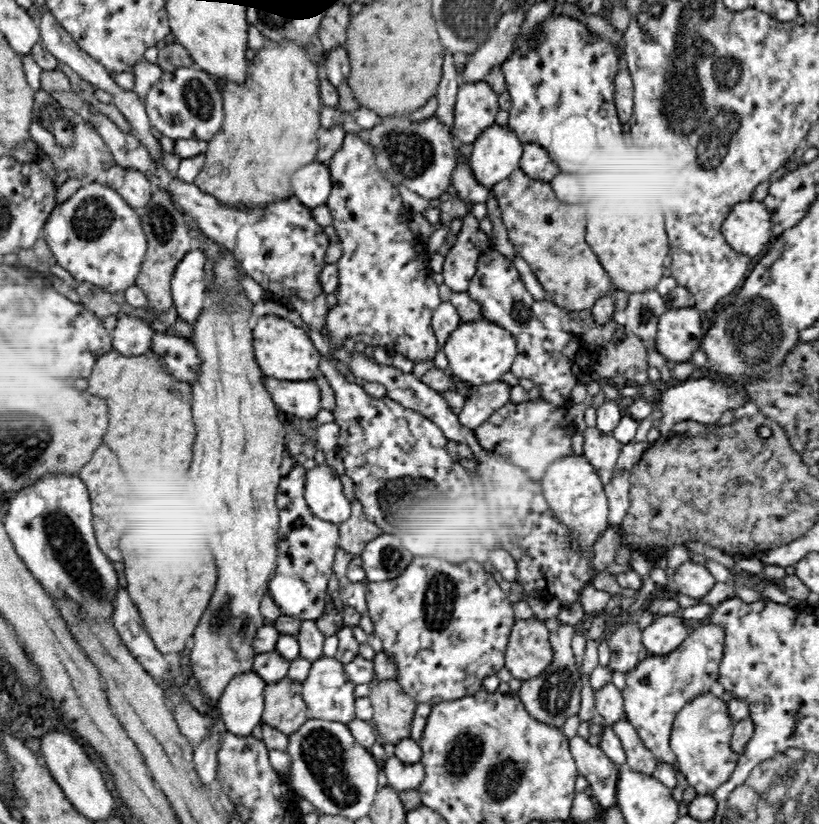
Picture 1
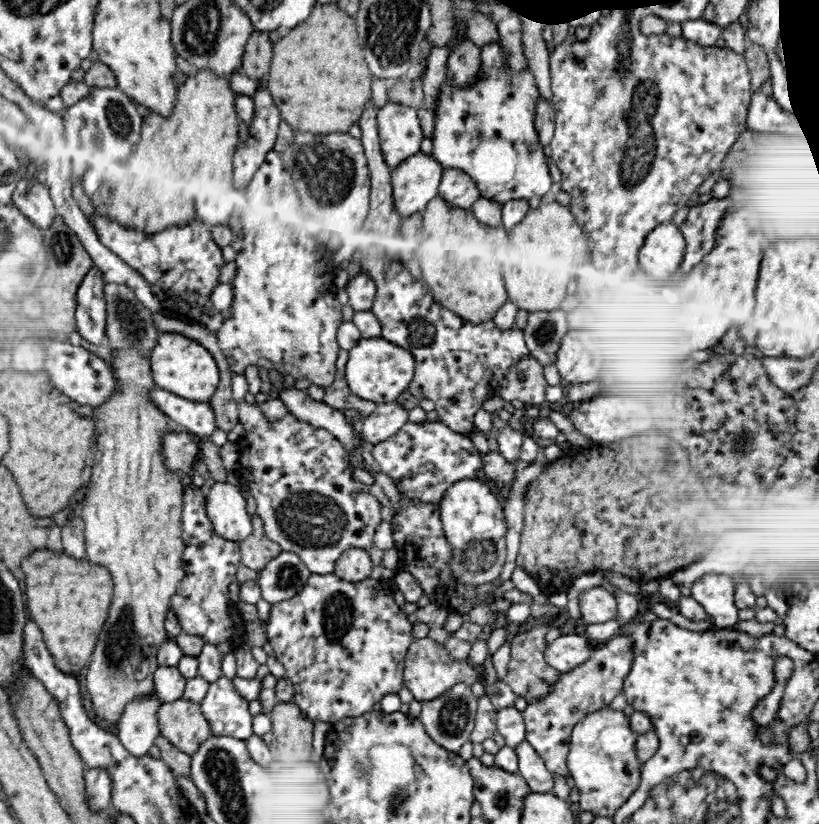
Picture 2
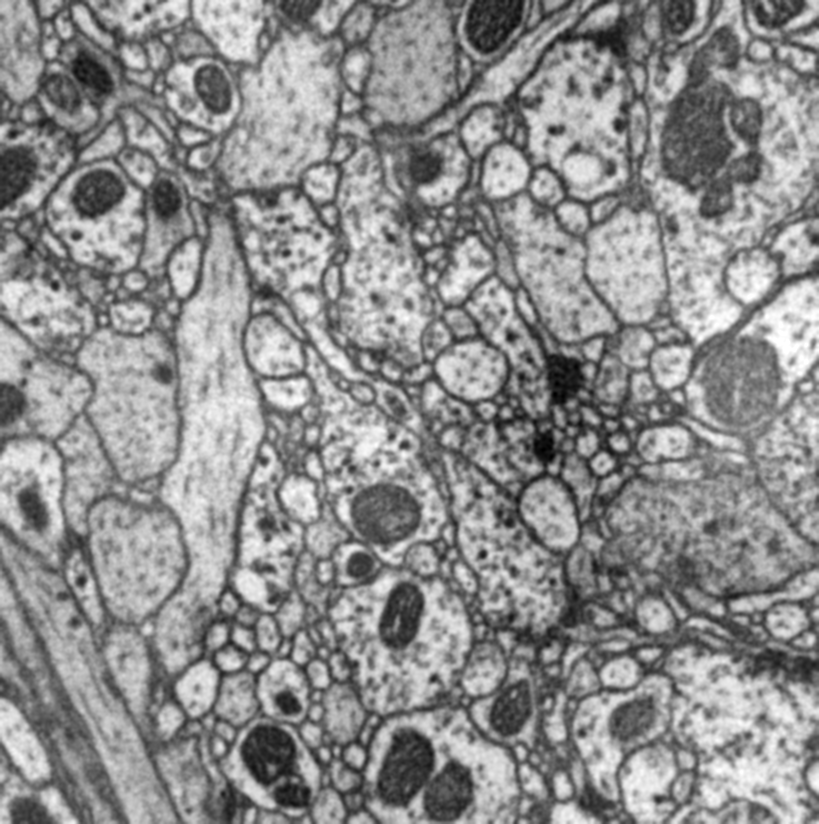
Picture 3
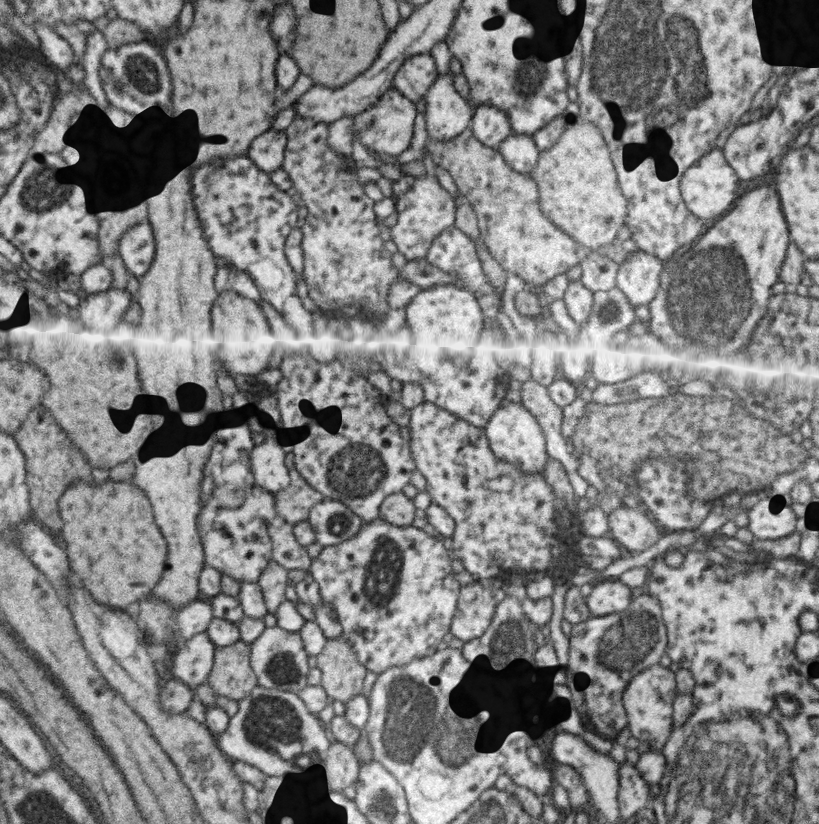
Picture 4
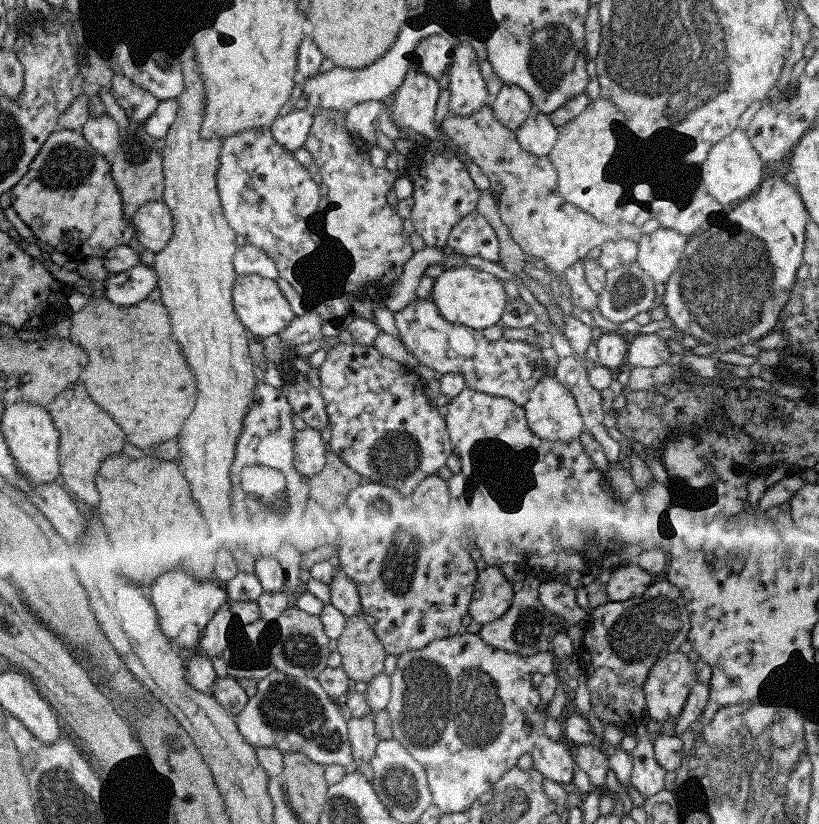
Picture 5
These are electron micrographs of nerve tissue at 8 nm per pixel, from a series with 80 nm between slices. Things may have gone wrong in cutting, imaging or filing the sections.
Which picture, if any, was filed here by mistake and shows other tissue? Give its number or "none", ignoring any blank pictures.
none

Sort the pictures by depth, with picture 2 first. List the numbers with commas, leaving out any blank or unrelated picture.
2, 1, 3, 4, 5

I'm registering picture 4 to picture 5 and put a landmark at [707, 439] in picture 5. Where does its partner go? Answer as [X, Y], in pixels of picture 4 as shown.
[670, 455]

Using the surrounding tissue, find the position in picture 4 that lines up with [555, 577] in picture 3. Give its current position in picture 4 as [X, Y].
[530, 511]

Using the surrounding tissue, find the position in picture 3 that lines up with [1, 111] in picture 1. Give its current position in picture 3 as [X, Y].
[16, 79]

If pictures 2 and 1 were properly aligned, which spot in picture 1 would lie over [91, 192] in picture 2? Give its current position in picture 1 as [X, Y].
[186, 178]

